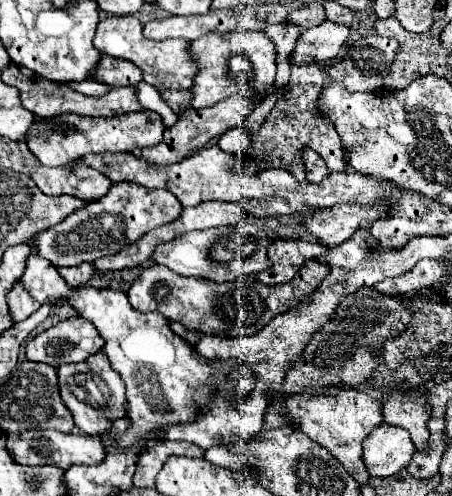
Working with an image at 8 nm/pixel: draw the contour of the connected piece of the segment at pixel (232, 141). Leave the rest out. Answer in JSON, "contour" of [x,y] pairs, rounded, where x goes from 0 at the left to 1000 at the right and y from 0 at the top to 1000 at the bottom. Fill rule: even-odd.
{"contour":[[[513,258],[513,262],[504,262],[500,270],[487,274],[482,294],[491,302],[500,302],[500,306],[522,310],[522,306],[535,306],[535,302],[544,302],[553,294],[553,274],[535,258]]]}

